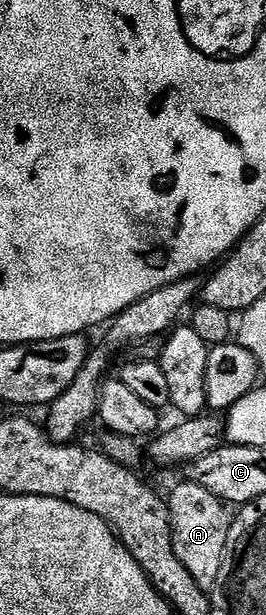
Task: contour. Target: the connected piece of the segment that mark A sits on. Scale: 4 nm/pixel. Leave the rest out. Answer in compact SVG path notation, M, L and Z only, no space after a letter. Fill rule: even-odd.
M182 482L166 497L171 512L173 550L181 558L181 566L193 574L197 586L210 594L217 586L217 574L221 574L221 562L225 558L225 546L229 542L232 513L228 505L218 500L205 486L194 482Z

